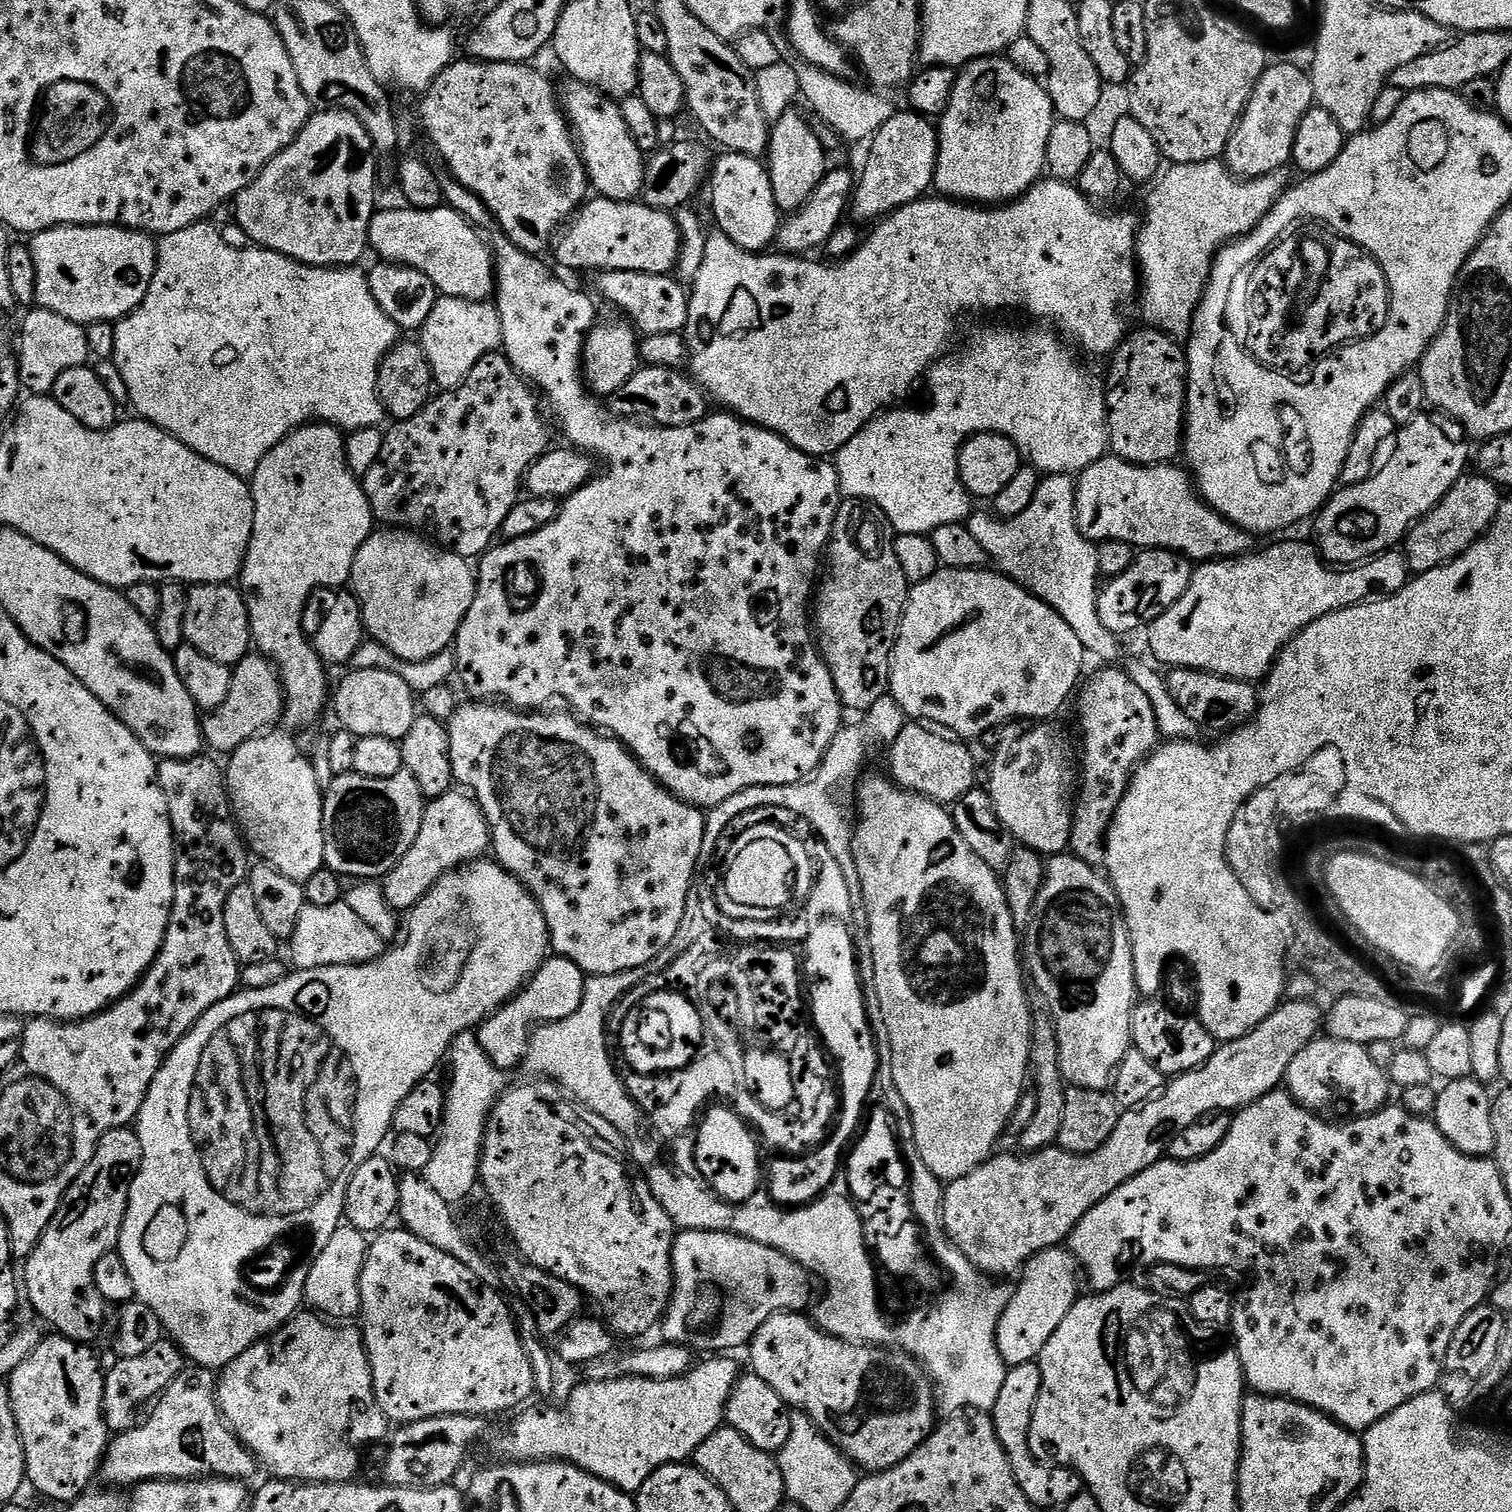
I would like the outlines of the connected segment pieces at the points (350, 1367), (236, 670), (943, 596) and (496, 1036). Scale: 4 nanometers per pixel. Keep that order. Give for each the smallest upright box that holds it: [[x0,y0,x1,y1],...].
[[216,1310,390,1484],[201,654,283,754],[888,567,1086,738],[478,958,586,1070]]

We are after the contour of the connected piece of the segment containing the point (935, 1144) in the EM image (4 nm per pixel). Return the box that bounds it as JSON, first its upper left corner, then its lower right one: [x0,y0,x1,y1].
[852,775,1034,1182]

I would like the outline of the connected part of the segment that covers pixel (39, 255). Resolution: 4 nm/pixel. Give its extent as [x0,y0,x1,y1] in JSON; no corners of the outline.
[31,226,157,324]

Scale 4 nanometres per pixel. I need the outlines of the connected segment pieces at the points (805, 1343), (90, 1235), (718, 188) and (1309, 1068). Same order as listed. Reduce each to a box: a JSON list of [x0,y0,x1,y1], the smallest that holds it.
[[750,1312,938,1474],[22,1127,144,1344],[710,151,782,253],[1286,1038,1390,1118]]

